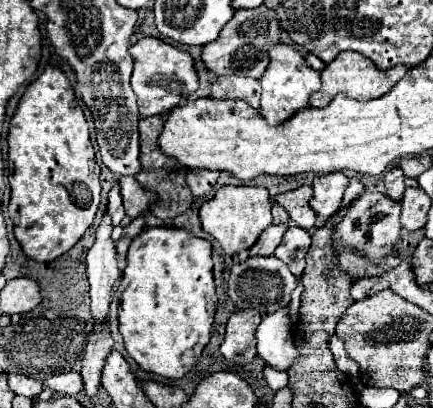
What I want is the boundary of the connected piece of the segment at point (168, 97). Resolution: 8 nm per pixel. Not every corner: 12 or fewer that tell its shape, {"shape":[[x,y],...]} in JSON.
{"shape":[[138,40],[132,90],[140,116],[166,116],[198,88],[188,52]]}

